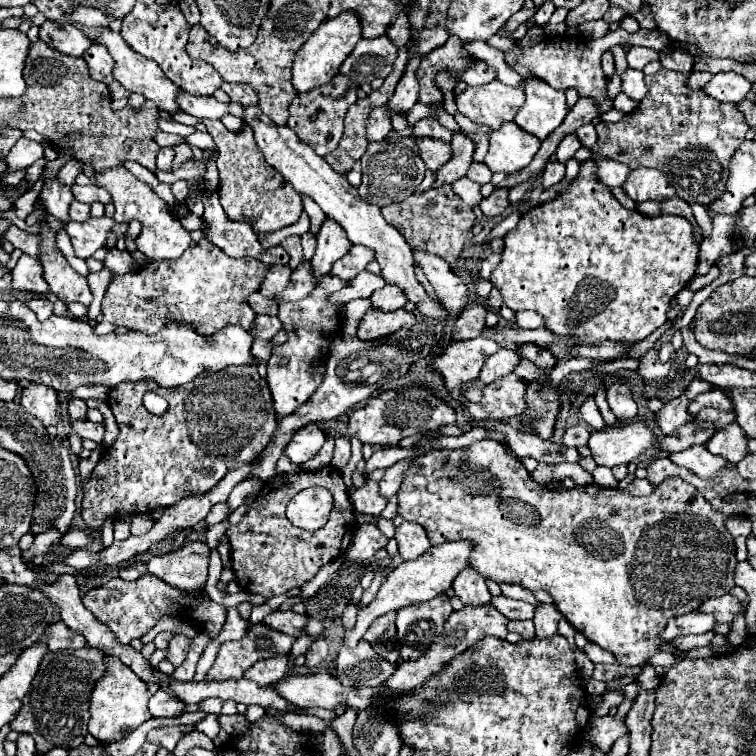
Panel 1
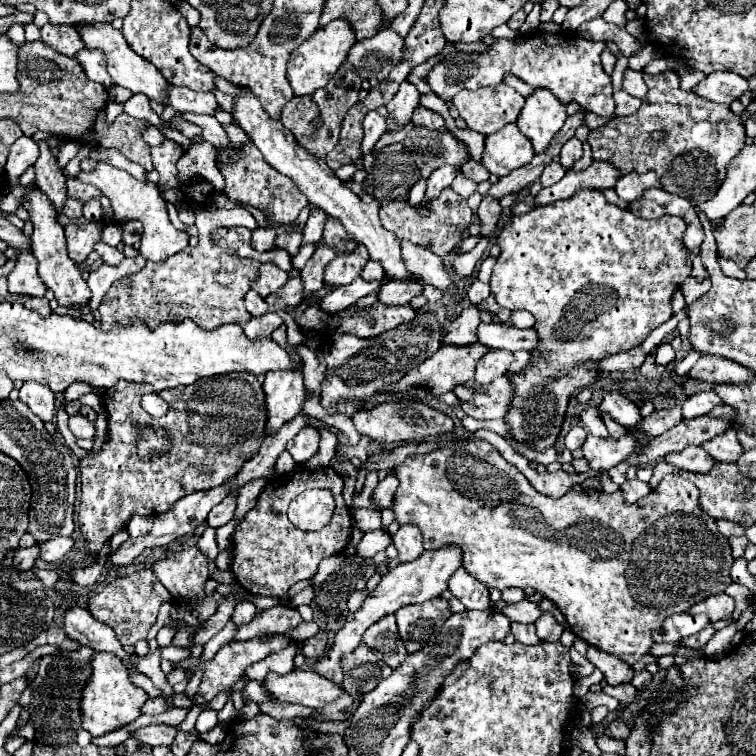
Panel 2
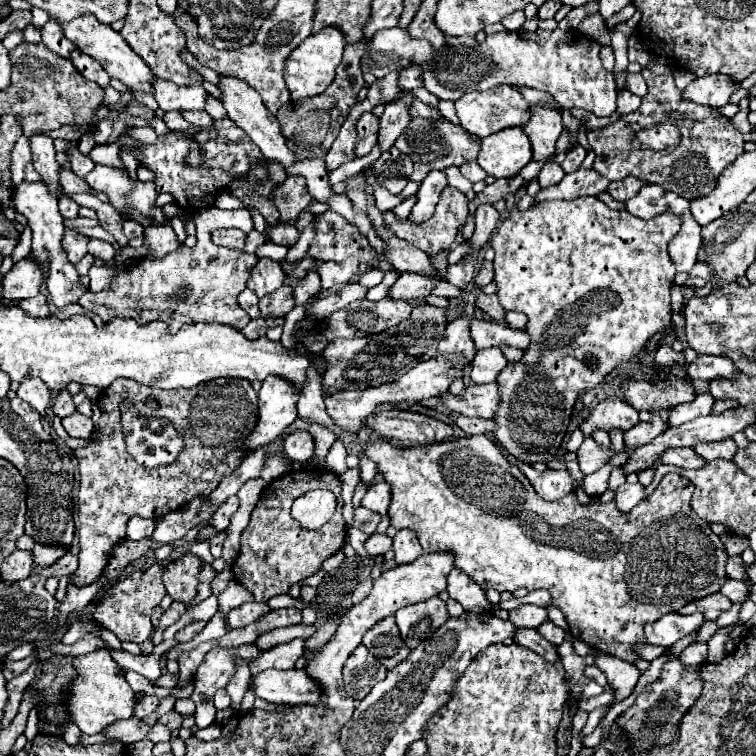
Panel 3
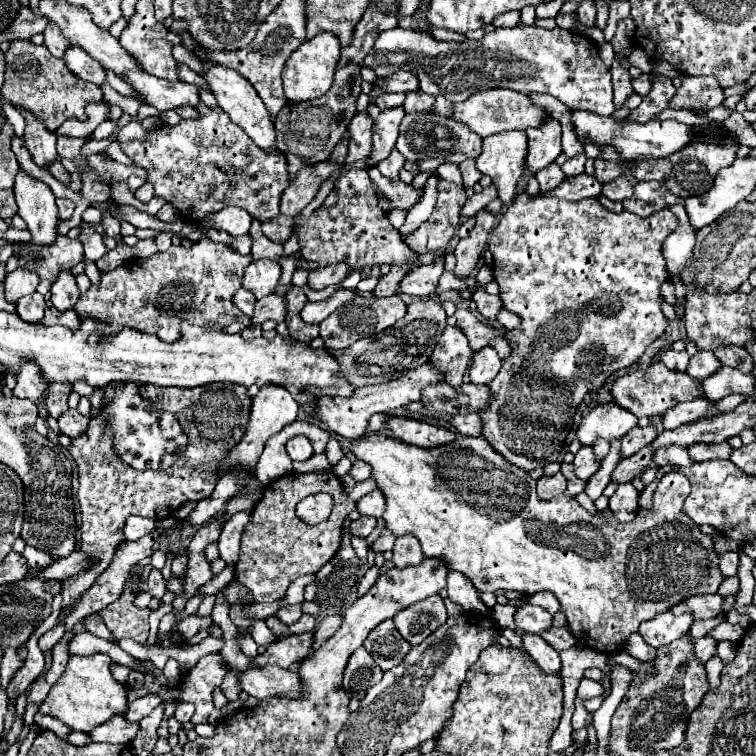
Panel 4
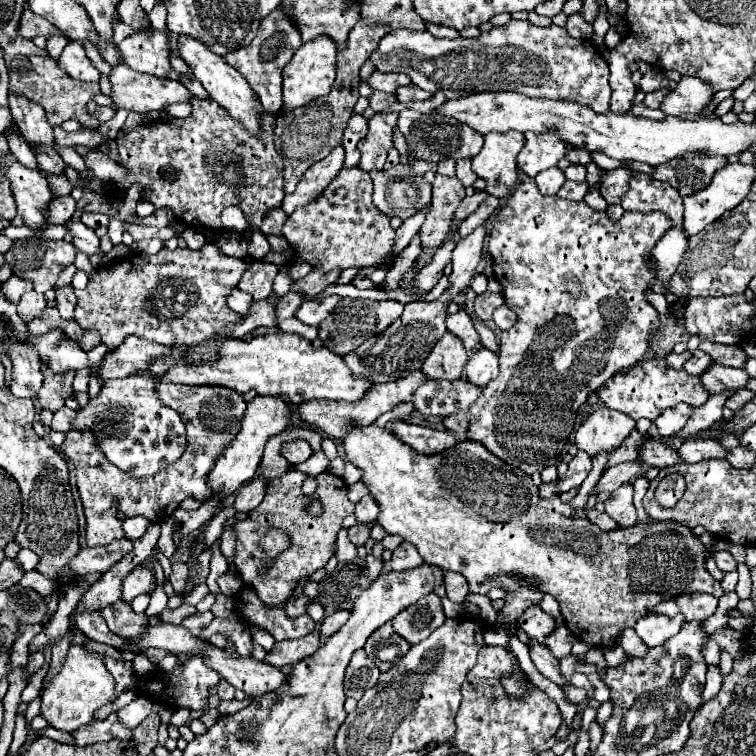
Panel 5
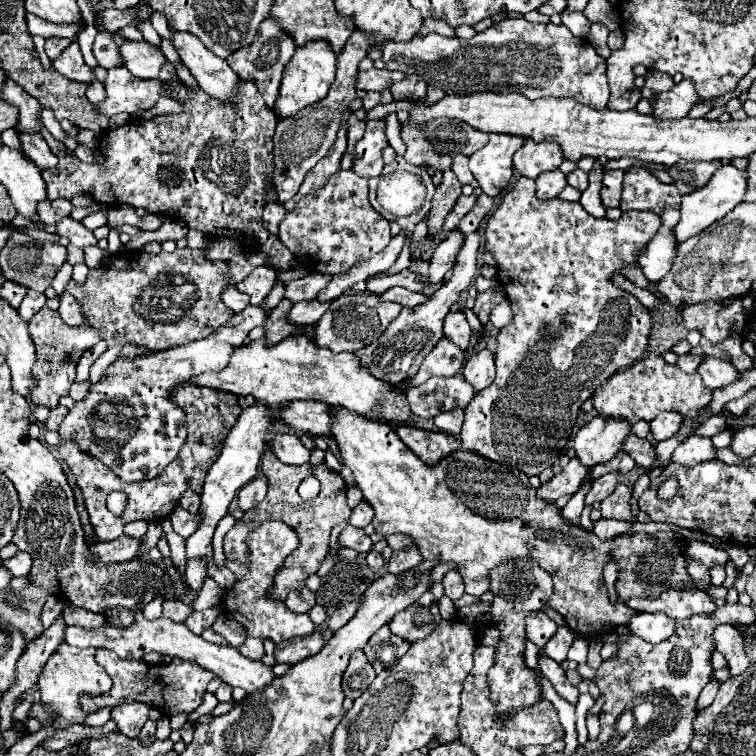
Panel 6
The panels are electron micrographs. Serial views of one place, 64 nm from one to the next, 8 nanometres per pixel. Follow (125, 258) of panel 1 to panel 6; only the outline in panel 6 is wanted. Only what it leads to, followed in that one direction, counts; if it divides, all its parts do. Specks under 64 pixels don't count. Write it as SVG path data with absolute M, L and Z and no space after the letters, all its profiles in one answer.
M70 216L64 218L64 220L60 220L60 224L56 224L56 232L60 236L66 236L74 246L78 246L82 250L88 248L88 246L96 246L98 244L96 236L88 228L84 228L82 222L76 222Z

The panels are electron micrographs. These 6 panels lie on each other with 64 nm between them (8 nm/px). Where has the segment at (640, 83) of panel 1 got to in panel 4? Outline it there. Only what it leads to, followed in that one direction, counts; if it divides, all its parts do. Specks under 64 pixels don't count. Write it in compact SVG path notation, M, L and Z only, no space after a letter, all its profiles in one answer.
M640 74L638 78L634 78L632 80L632 88L634 88L634 92L636 94L640 94L640 96L646 96L651 90L652 79L650 78L650 74Z

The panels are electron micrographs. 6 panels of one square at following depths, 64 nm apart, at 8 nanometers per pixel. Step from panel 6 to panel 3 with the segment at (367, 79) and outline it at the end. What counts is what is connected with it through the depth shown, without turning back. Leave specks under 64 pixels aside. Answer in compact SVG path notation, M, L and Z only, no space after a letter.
M410 66L400 74L400 90L414 90L420 86L424 86L422 66Z

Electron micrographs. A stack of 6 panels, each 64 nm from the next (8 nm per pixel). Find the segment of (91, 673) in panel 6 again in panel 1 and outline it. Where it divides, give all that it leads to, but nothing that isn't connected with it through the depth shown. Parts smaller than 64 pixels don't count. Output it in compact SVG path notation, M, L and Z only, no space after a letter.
M108 656L106 662L108 662L108 674L104 676L104 680L96 682L96 688L92 692L88 732L100 742L120 742L126 738L128 730L138 728L140 722L148 720L150 690L142 678L138 678L128 666L120 664L116 658Z

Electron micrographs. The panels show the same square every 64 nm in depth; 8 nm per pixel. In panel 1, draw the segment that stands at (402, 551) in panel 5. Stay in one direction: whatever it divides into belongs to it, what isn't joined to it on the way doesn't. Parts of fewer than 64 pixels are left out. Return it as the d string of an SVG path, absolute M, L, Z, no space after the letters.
M404 520L402 526L396 528L394 538L398 540L398 552L404 560L414 560L432 546L424 528L420 528L420 524L416 524L416 522Z

